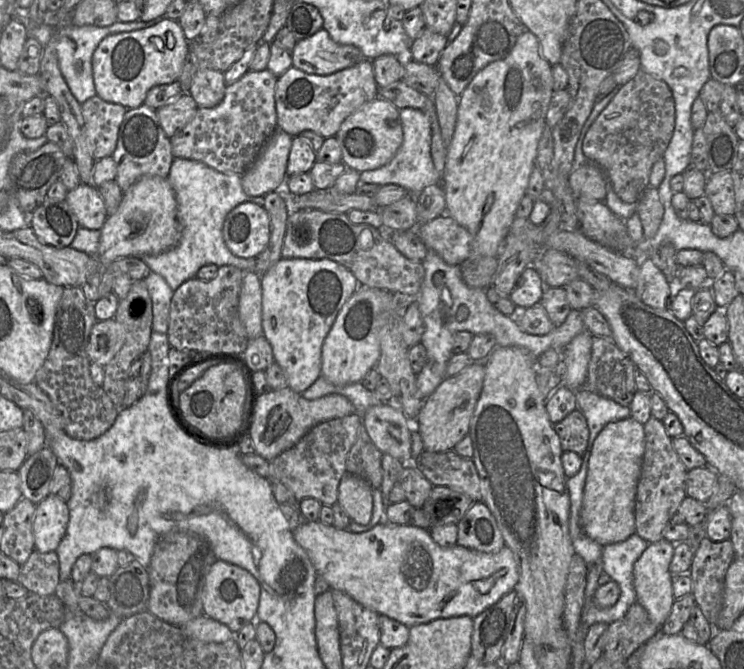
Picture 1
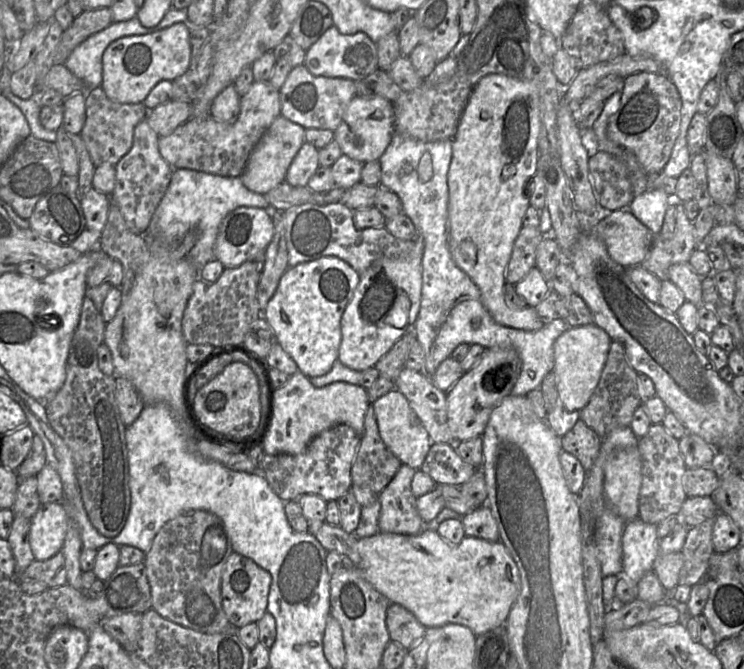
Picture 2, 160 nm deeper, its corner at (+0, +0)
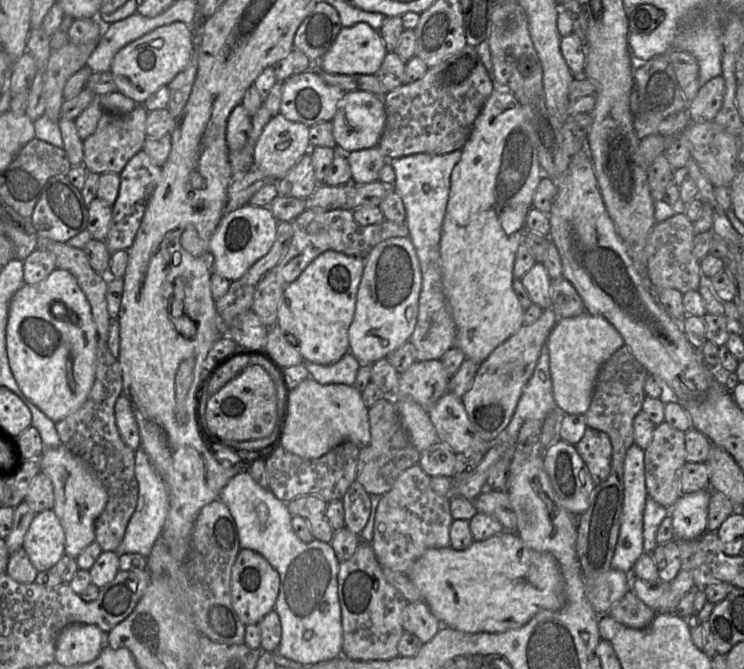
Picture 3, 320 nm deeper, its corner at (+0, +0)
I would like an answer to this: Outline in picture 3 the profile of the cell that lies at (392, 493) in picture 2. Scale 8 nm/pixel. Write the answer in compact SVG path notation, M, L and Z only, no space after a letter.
M419 464L405 469L392 488L381 496L374 519L371 545L381 567L408 575L414 563L428 549L450 547L450 526L454 521L450 512L449 496L438 495L431 488L431 477Z

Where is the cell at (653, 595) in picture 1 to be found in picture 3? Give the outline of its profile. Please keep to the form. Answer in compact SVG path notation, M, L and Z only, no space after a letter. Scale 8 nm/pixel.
M711 490L682 494L671 508L674 540L695 539L707 531Z

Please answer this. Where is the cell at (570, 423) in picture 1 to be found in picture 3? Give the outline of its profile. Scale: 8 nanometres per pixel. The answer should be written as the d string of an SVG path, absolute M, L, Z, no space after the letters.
M587 426L575 448L588 467L594 485L607 480L612 460L612 445L609 436L603 431Z

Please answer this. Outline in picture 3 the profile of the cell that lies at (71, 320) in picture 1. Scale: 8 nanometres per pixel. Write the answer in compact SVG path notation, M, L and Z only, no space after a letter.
M98 339L95 381L84 404L75 412L55 423L61 443L83 460L101 480L108 499L95 521L95 541L103 551L116 552L138 501L138 482L135 475L135 451L127 446L118 431L114 407L122 394L120 363L108 348L108 340Z

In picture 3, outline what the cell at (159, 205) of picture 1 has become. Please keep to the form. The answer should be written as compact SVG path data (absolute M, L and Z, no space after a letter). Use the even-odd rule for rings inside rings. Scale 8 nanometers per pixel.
M56 268L44 280L32 285L25 284L13 295L9 303L8 321L6 327L6 352L9 366L18 387L25 397L37 406L54 423L77 411L87 399L95 381L97 367L97 342L98 333L93 320L91 306L85 294L79 287L76 278L67 270ZM68 313L75 314L78 317L77 323L72 323L70 321L70 319L66 316Z

